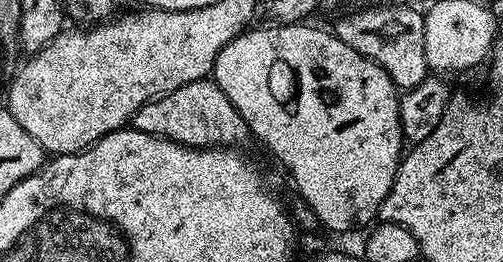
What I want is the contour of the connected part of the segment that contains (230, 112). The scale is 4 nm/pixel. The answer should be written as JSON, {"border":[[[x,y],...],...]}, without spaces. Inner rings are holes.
{"border":[[[212,79],[192,81],[175,91],[166,93],[156,101],[147,102],[133,116],[132,128],[140,133],[150,133],[153,137],[163,137],[191,149],[212,149],[214,147],[241,147],[245,140],[250,140],[249,128],[239,111],[223,95],[223,91]]]}

